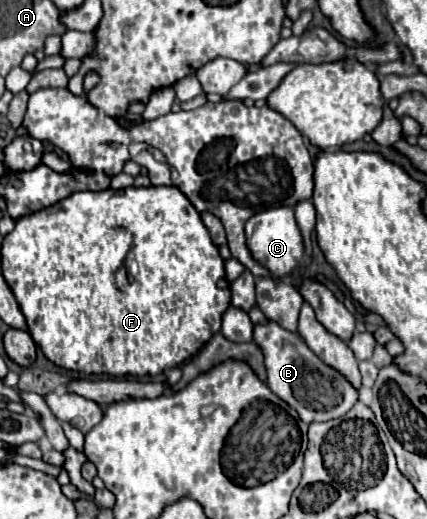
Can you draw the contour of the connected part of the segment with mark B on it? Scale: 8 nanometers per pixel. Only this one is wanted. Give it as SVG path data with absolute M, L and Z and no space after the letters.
M268 319L266 323L254 325L254 343L264 355L268 387L274 391L274 395L296 409L304 423L338 419L358 401L358 389L340 371L334 371L334 367L322 363L322 359L318 359L318 355L306 347L306 341L296 331L286 331Z

